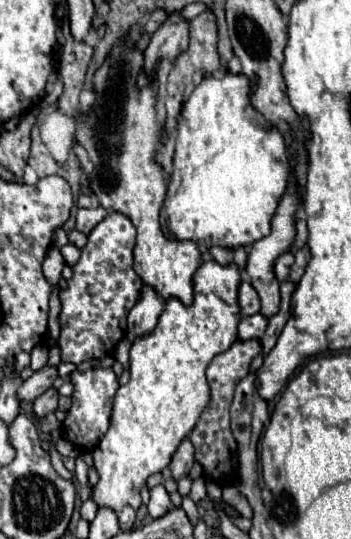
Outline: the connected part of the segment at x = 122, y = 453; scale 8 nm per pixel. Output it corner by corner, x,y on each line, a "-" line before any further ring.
213,260
203,262
193,282
193,304
183,306
175,298
167,300
157,328
131,346
131,378
117,390
111,426
93,450
93,468
99,480
91,498
99,508
121,512
123,506
133,506
135,510
141,506
141,488
147,484
147,478
169,466
171,456
209,404
205,378
209,362
217,354
227,352
237,340
237,324
241,320
237,304
241,274
237,266
219,266

